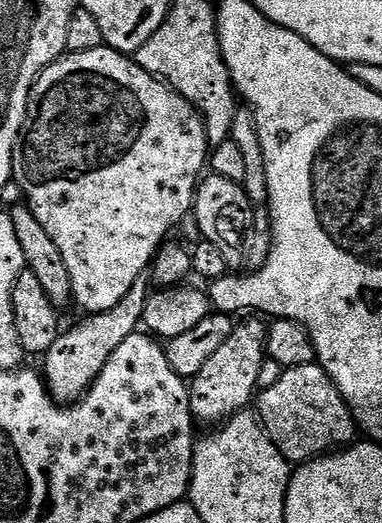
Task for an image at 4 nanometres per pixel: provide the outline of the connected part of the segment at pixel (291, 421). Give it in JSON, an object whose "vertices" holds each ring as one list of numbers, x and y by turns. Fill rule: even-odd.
{"vertices":[[317,362,303,367,287,367,283,370,280,381,276,381,276,385,261,388,256,395,256,414,267,437,274,442,276,449,280,449,286,462,291,465,308,463,311,459,317,459,335,449,345,448,356,439,356,424,350,407,330,380,330,374,323,367,319,367]]}

